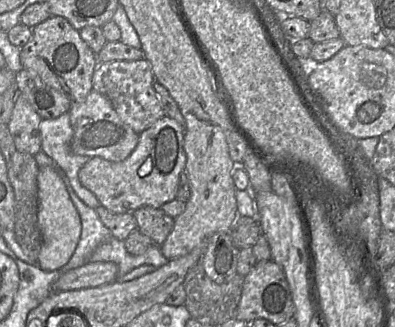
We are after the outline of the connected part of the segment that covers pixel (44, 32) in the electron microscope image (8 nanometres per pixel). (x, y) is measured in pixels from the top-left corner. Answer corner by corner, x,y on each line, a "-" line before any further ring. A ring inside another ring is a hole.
50,16
32,28
30,40
20,48
23,68
35,72
47,85
63,93
72,102
82,102
92,91
92,77
100,64
96,54
80,37
79,30
61,16

